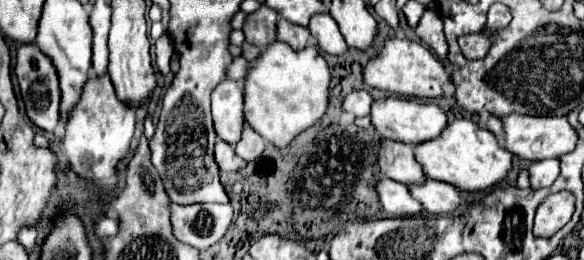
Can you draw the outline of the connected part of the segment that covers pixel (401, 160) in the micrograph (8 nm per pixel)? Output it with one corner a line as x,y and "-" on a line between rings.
380,138
378,168
384,176
402,184
422,184
426,180
420,164
414,160
414,146

